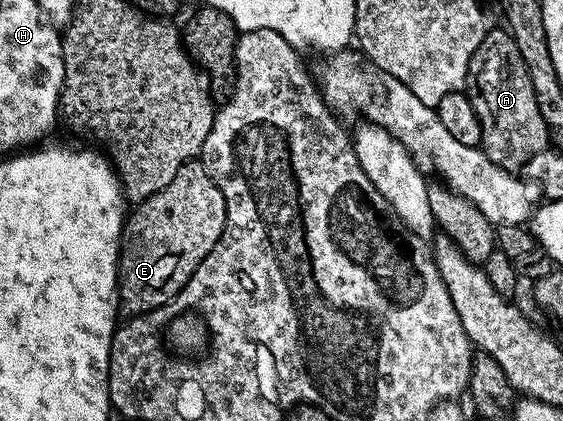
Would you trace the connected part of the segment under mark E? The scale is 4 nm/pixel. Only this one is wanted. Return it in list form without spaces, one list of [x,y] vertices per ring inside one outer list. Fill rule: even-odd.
[[[199,159],[187,161],[177,171],[177,175],[173,175],[173,183],[161,187],[161,191],[157,191],[157,195],[149,195],[149,199],[138,202],[132,209],[135,210],[132,213],[130,210],[123,227],[123,238],[119,241],[119,307],[124,314],[127,312],[128,318],[140,317],[142,313],[148,313],[154,309],[160,309],[162,305],[168,305],[183,290],[185,283],[189,283],[193,271],[197,271],[197,267],[203,262],[205,255],[209,255],[209,251],[213,251],[217,239],[221,239],[221,231],[225,227],[225,215],[227,214],[225,195],[221,195],[217,183],[213,183],[209,171]]]

